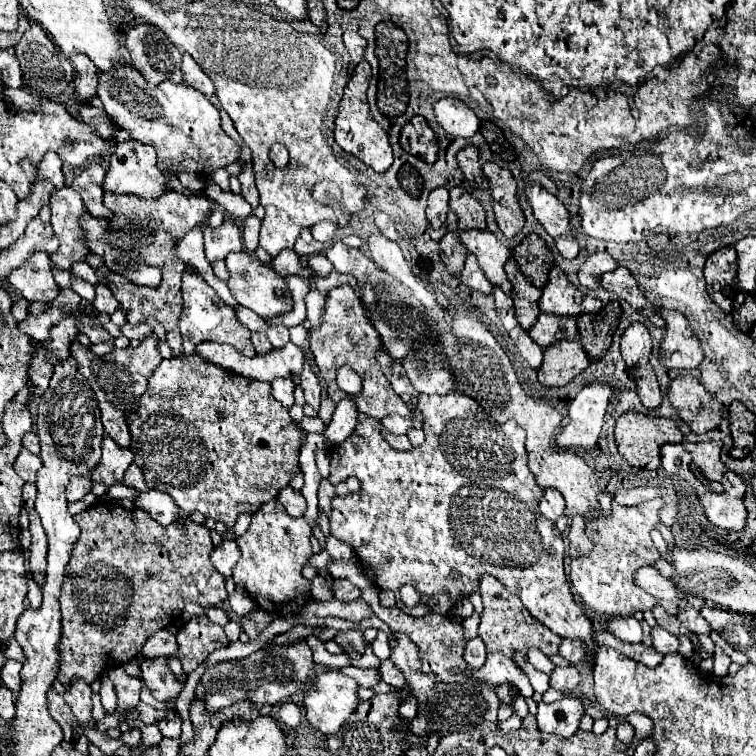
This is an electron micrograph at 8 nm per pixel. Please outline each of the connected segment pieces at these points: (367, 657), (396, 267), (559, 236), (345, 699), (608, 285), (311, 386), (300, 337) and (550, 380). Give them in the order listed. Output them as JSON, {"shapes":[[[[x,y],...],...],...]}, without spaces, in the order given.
{"shapes":[[[[368,642],[366,644],[366,654],[362,654],[358,660],[352,660],[352,664],[354,666],[360,666],[360,668],[380,668],[380,658],[378,656],[374,656],[374,652],[372,652],[372,644]]],[[[370,234],[368,238],[370,242],[370,254],[372,254],[372,260],[388,274],[392,274],[396,280],[400,280],[402,284],[410,286],[410,290],[414,292],[414,296],[420,300],[420,302],[426,302],[426,290],[424,286],[418,282],[418,278],[412,274],[410,266],[406,264],[406,258],[403,256],[400,246],[392,240],[388,240],[386,236],[382,234]]],[[[528,184],[526,196],[532,204],[536,220],[556,240],[558,252],[564,258],[576,258],[580,252],[580,244],[572,232],[568,208],[554,194],[538,188],[538,184]]],[[[340,670],[318,674],[304,698],[308,722],[322,734],[340,730],[358,708],[358,688],[358,682],[344,676]]],[[[620,266],[620,268],[616,268],[614,272],[606,272],[606,274],[602,276],[602,282],[600,282],[600,284],[602,284],[602,288],[612,290],[612,292],[616,292],[616,294],[622,296],[622,284],[624,284],[624,280],[632,282],[634,276],[632,276],[632,272],[630,272],[628,268]]],[[[304,364],[304,370],[302,370],[302,374],[300,374],[300,386],[302,386],[302,390],[304,390],[306,402],[308,402],[314,410],[320,410],[322,388],[320,388],[320,382],[318,382],[316,374],[312,372],[310,364]]],[[[294,326],[290,328],[290,340],[296,344],[296,346],[304,346],[306,340],[308,340],[308,330],[304,330],[304,326]]],[[[578,340],[554,342],[544,352],[544,362],[538,370],[538,380],[544,386],[566,386],[588,364],[590,360]]]]}

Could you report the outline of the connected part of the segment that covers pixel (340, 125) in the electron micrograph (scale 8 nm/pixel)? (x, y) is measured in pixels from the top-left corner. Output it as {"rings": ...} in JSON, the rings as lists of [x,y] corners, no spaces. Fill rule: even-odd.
{"rings":[[[362,60],[344,88],[344,96],[342,96],[338,116],[336,116],[336,126],[334,126],[334,140],[338,142],[342,150],[354,154],[356,158],[360,158],[364,164],[368,164],[376,172],[384,172],[392,164],[392,146],[390,146],[388,132],[370,114],[370,106],[366,100],[368,80],[370,80],[370,64]]]}

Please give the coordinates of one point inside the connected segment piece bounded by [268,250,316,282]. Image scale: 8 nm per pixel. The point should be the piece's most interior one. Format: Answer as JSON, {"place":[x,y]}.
{"place":[286,262]}

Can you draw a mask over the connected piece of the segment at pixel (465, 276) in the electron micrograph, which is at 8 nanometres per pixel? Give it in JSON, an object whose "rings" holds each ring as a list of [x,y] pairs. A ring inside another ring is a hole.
{"rings":[[[468,254],[466,258],[466,264],[464,264],[464,270],[460,274],[460,280],[468,286],[468,288],[474,288],[474,290],[480,290],[484,294],[490,294],[494,290],[494,286],[490,286],[490,280],[486,280],[478,260],[474,260],[474,256]]]}

